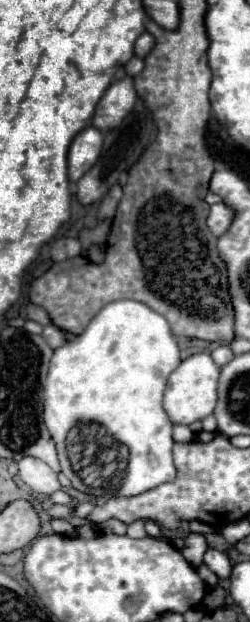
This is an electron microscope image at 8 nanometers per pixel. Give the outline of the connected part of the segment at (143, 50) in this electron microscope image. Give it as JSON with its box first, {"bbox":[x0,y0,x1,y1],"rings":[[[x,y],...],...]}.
{"bbox":[135,32,153,58],"rings":[[[143,32],[143,34],[137,38],[137,42],[135,42],[135,56],[145,58],[147,52],[151,50],[151,46],[153,46],[153,36],[151,36],[149,32]]]}

